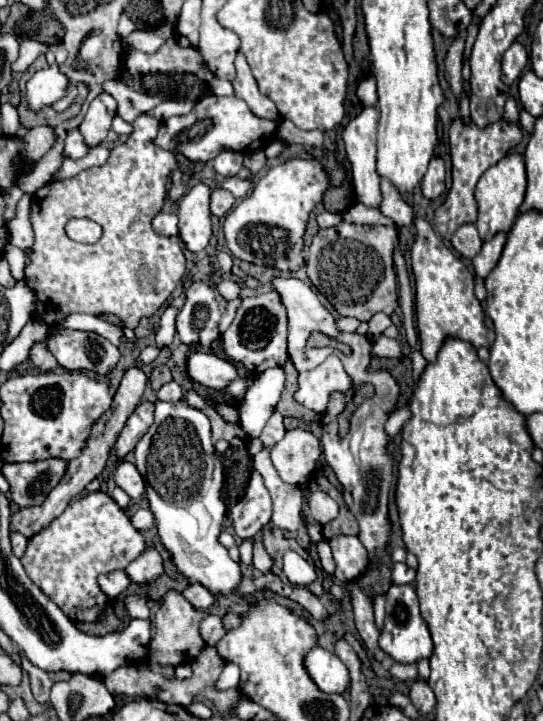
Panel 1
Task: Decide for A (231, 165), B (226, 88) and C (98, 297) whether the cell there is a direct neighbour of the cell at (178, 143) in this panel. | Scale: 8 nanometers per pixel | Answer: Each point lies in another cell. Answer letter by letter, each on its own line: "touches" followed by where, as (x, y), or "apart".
A: touches (228, 150)
B: touches (220, 95)
C: touches (157, 145)

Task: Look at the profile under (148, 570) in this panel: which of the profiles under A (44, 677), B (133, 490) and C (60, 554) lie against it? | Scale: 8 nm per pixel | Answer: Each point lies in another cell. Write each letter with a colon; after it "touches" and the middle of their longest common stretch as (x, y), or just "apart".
A: apart
B: apart
C: touches (134, 559)

